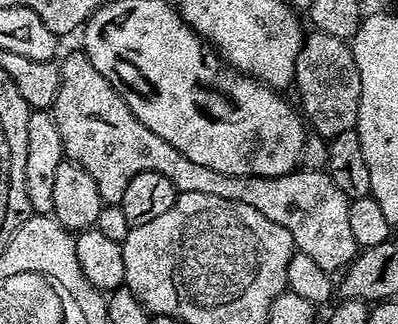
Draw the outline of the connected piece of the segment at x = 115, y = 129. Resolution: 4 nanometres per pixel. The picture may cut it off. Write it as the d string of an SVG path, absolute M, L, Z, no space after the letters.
M84 51L67 53L60 65L61 85L51 109L55 126L59 126L59 138L63 138L66 157L83 166L83 170L95 178L95 186L99 186L105 204L120 204L127 182L140 172L158 172L163 178L171 178L178 193L211 194L211 198L227 198L227 202L243 202L243 206L259 210L263 218L271 218L271 222L283 226L283 230L291 234L294 249L315 258L316 264L323 266L325 272L340 273L357 259L359 249L351 221L347 219L350 199L335 186L328 171L294 170L282 176L228 176L219 174L219 170L207 170L207 166L191 162L191 158L179 154L171 142L163 142L159 134L147 130L147 126L131 114L127 102L123 102L111 82L91 66Z

